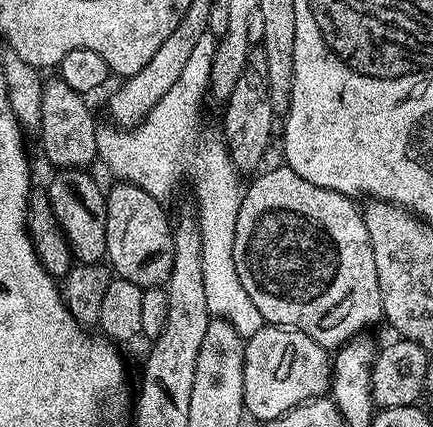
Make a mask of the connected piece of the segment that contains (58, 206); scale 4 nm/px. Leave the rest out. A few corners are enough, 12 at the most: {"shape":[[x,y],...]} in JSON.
{"shape":[[85,169],[47,185],[80,264],[106,260],[106,190]]}

